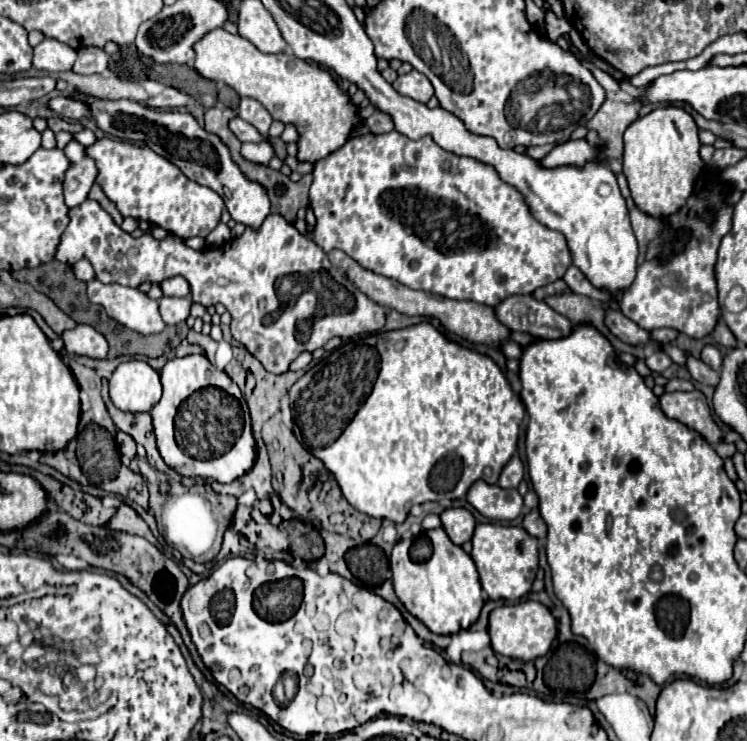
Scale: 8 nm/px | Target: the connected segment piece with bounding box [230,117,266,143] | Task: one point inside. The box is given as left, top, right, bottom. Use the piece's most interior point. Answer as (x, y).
(244, 132)

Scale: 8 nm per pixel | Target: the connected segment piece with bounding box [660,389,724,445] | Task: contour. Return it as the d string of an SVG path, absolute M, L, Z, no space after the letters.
M694 389L690 393L664 393L660 397L660 405L670 419L676 419L686 427L698 431L710 445L716 445L724 439L724 431L712 417L712 409L700 391Z

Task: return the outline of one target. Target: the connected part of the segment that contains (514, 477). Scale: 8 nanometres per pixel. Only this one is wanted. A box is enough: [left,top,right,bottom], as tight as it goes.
[498,455,524,489]

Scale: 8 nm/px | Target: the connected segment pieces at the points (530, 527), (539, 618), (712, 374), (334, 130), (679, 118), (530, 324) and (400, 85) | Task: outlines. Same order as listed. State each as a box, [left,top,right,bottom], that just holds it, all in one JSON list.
[[522,509,546,537],[488,601,556,661],[686,355,720,387],[194,29,366,165],[624,107,704,219],[496,295,572,339],[392,71,434,103]]

